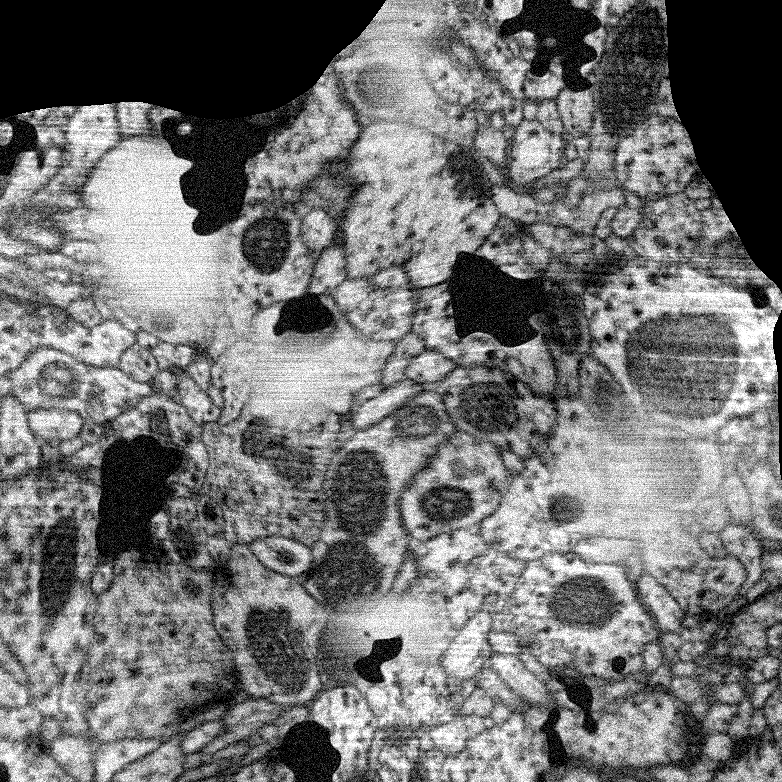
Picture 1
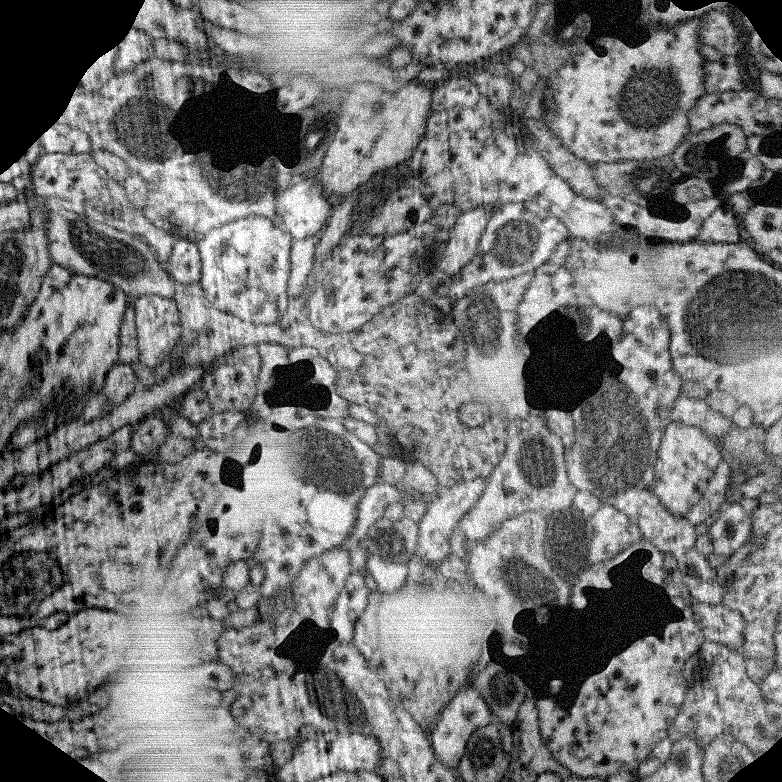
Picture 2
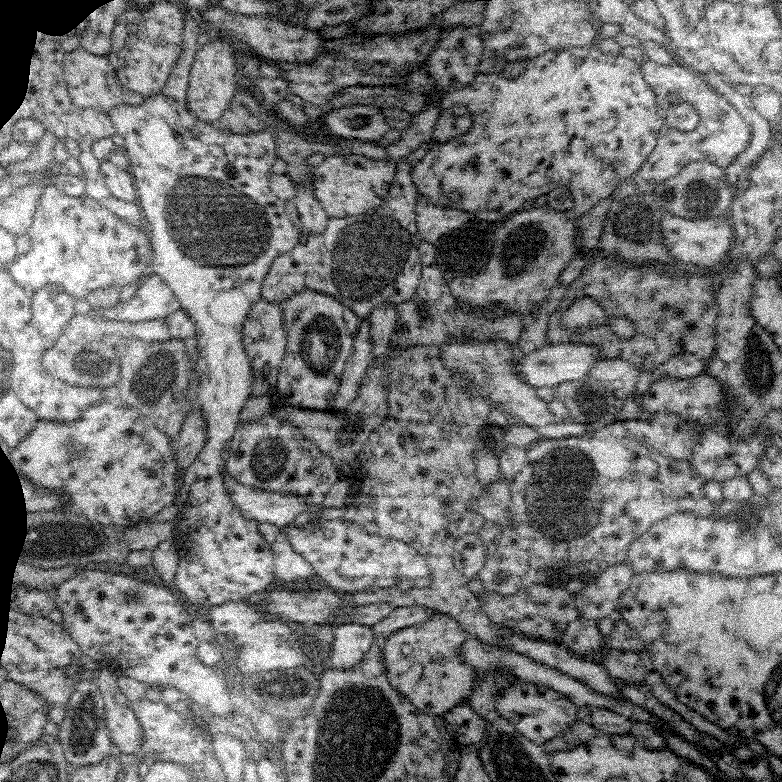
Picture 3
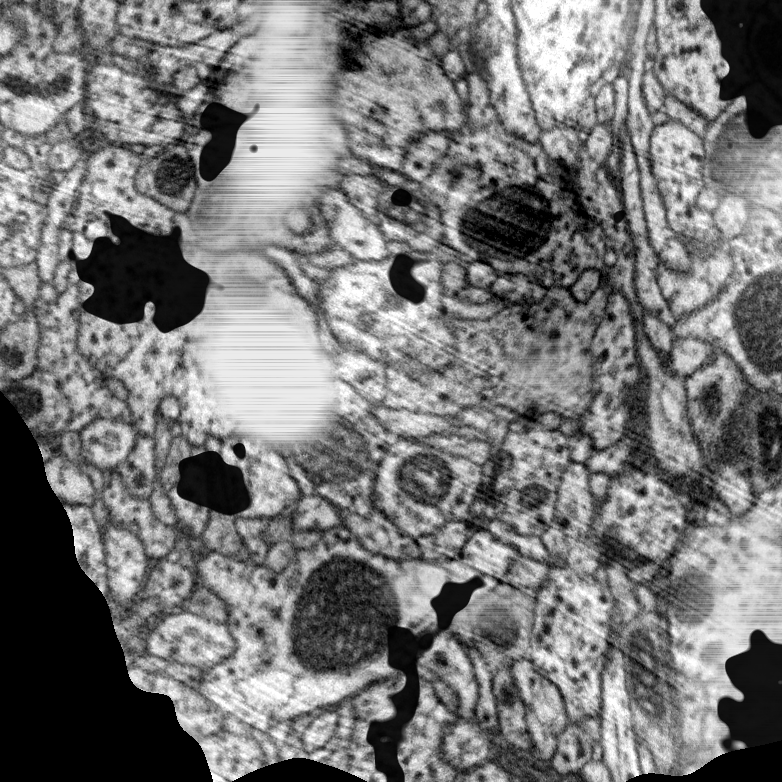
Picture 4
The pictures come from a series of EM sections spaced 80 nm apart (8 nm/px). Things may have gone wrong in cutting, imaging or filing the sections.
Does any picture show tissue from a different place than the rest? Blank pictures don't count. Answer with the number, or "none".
none

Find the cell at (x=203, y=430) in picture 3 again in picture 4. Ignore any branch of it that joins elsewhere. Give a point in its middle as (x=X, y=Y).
(x=526, y=572)

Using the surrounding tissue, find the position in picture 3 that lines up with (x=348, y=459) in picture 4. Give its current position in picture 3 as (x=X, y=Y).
(x=351, y=275)

